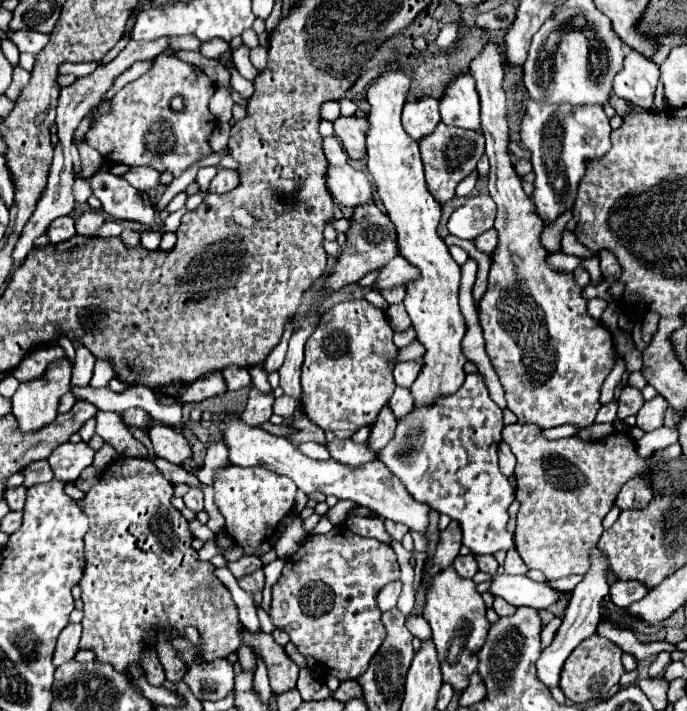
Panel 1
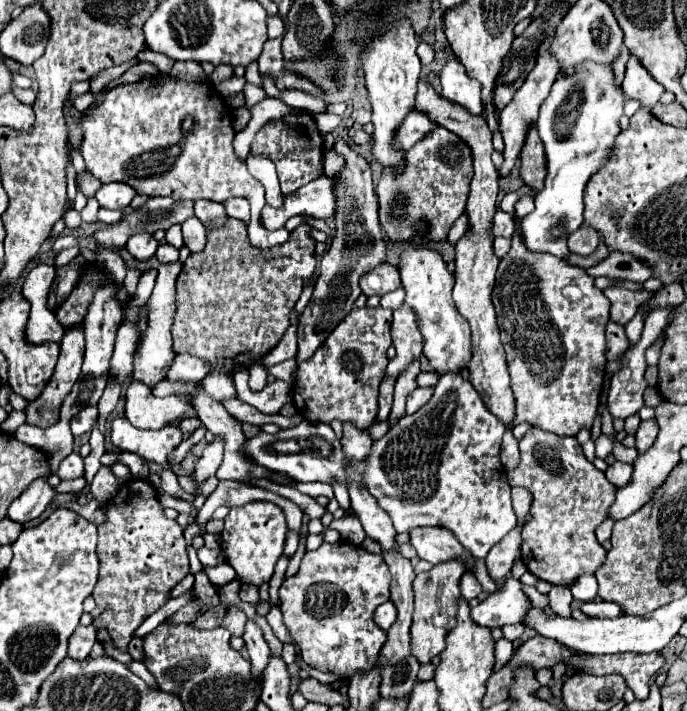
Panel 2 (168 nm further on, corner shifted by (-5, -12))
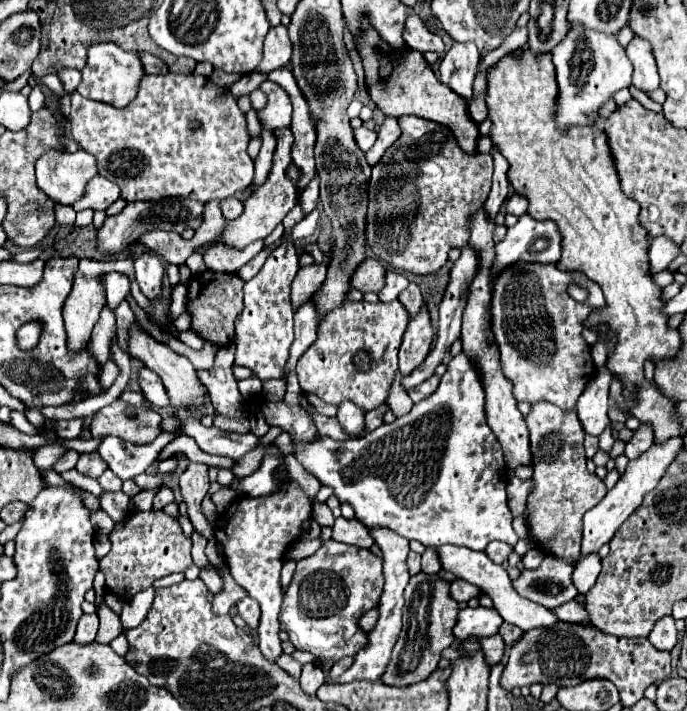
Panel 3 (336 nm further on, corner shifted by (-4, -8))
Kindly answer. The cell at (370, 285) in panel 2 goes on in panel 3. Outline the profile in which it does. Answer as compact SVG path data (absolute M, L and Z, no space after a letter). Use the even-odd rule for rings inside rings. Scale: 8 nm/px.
M365 258L351 280L353 288L365 292L379 292L385 284L385 266L377 258Z

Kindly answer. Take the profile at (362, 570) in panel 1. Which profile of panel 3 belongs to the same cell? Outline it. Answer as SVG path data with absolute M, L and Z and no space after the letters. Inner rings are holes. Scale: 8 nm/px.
M327 540L313 556L297 562L281 606L281 630L289 634L295 648L311 652L317 658L341 660L343 656L355 656L367 644L367 634L357 624L359 616L375 608L381 594L383 560L367 548Z

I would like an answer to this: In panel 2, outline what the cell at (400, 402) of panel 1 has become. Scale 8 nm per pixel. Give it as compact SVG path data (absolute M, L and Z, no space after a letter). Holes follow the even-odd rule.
M416 388L406 402L406 414L414 414L416 410L420 410L432 396L432 388Z

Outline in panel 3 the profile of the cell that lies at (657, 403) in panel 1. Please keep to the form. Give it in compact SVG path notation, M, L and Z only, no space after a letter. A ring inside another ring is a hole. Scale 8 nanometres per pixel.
M641 424L641 426L635 430L633 438L627 442L627 446L625 446L625 456L627 456L629 460L635 460L635 458L639 458L643 452L647 452L651 446L653 446L651 426L649 426L649 424Z

